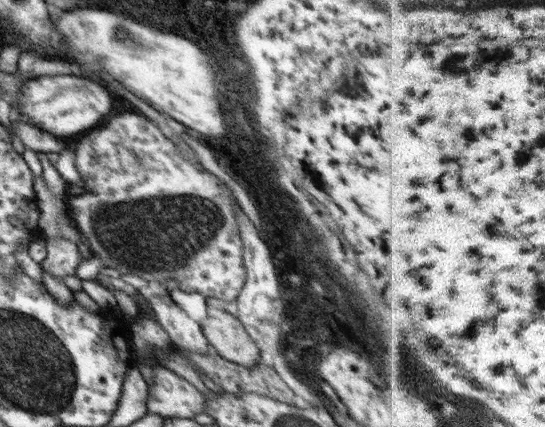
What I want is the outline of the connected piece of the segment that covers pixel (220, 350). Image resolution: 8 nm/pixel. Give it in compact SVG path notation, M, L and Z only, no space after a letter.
M206 304L207 322L202 332L221 358L226 361L251 368L261 359L260 350L241 322L227 312Z

